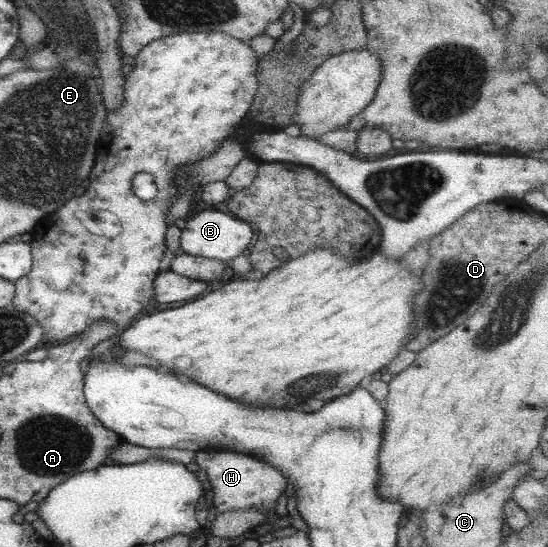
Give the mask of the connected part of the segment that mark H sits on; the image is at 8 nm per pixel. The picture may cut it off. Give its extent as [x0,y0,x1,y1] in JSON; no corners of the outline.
[193,450,287,514]

